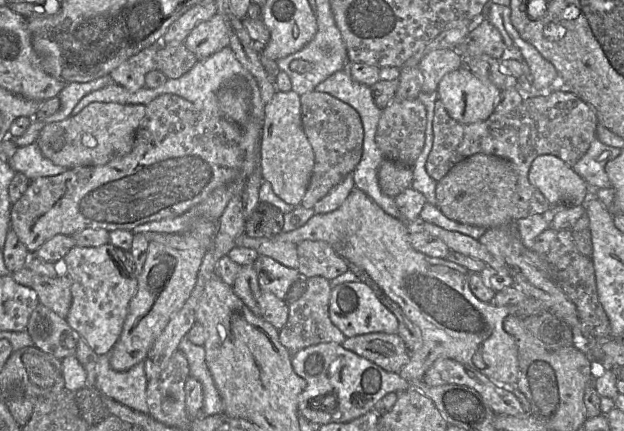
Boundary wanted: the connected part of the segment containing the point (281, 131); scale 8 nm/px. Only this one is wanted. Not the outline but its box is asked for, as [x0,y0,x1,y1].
[259,90,314,206]

